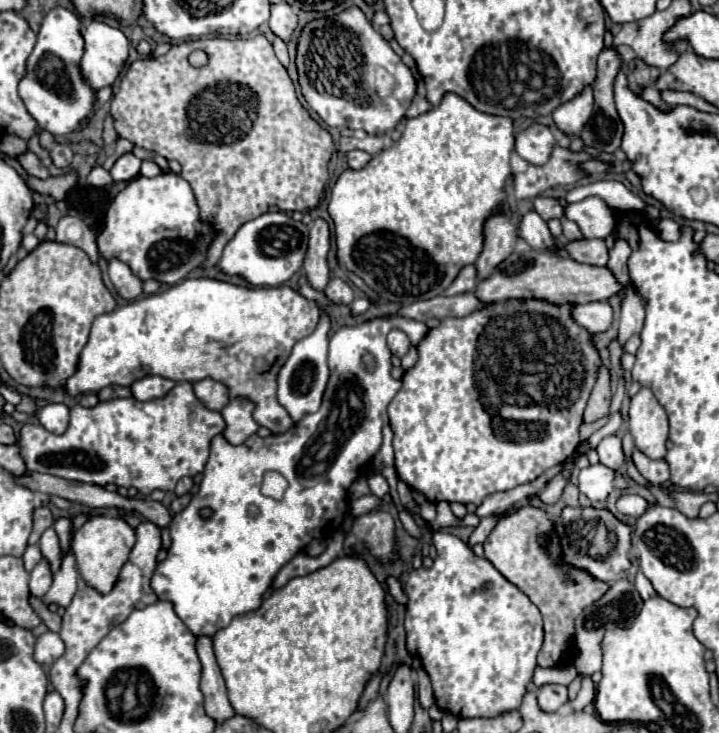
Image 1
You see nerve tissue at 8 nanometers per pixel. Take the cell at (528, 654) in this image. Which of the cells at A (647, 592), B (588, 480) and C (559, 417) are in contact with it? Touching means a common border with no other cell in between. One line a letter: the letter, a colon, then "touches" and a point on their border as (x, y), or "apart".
A: apart
B: apart
C: touches (404, 483)

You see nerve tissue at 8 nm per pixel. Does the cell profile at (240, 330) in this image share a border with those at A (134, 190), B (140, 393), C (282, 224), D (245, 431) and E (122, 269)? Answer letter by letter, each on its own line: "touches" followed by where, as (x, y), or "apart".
A: touches (177, 282)
B: touches (155, 375)
C: touches (266, 286)
D: touches (253, 408)
E: touches (132, 300)

